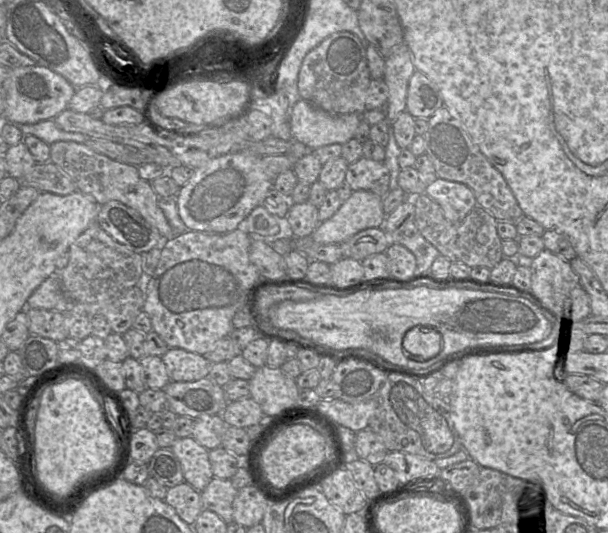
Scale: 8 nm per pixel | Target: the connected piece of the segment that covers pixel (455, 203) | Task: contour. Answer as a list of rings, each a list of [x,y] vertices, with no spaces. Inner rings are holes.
[[[437,178],[426,186],[425,194],[442,208],[444,217],[459,223],[477,206],[473,191],[463,183]]]

